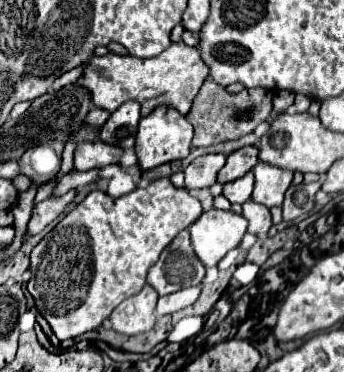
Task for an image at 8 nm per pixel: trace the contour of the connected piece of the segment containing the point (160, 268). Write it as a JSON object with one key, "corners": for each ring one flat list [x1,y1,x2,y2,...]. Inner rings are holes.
{"corners":[[185,229,171,241,171,245,161,253,159,261,149,269,147,283,159,295,169,295,183,287,201,285,203,277,205,267,195,255,189,241,189,231]]}

